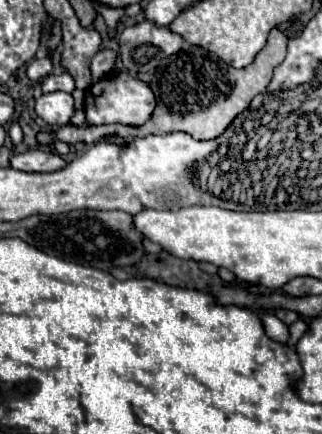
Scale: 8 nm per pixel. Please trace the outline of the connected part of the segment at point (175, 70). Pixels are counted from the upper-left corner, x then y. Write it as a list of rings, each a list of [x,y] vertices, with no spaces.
[[[271,29],[267,45],[257,53],[253,63],[247,67],[235,69],[221,61],[215,53],[205,51],[203,47],[193,47],[185,45],[179,53],[171,55],[165,65],[159,69],[157,77],[151,81],[151,89],[157,97],[157,107],[151,115],[151,119],[141,125],[141,127],[125,127],[125,125],[85,125],[85,127],[75,127],[75,125],[65,125],[55,133],[39,133],[37,139],[41,145],[47,145],[55,139],[65,141],[69,145],[75,143],[87,143],[93,145],[109,135],[123,135],[123,137],[145,137],[145,135],[163,135],[163,133],[175,133],[175,131],[185,131],[193,135],[195,139],[207,141],[219,137],[233,117],[237,113],[245,111],[251,103],[251,99],[259,93],[265,91],[265,87],[271,81],[273,69],[285,59],[287,53],[287,37],[279,29]]]

